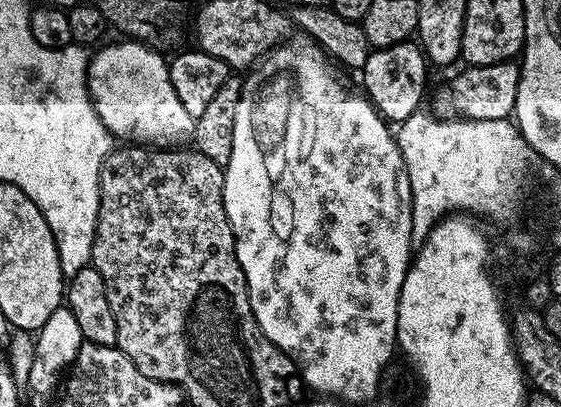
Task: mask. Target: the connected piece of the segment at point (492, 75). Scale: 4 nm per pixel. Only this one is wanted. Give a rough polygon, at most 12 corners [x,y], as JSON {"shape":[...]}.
{"shape":[[469,65],[437,92],[443,120],[509,119],[521,65]]}

